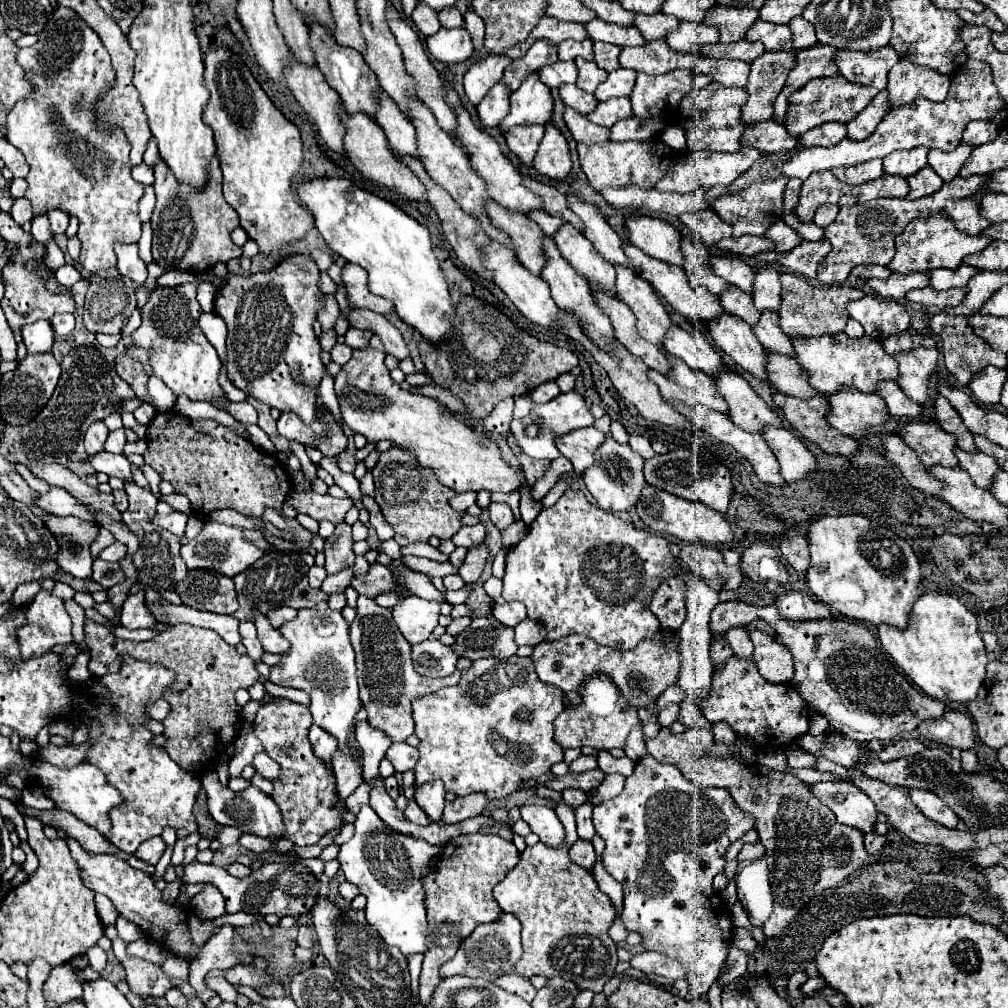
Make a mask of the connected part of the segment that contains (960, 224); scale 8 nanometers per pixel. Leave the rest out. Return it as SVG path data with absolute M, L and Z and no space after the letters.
M955 199L945 203L945 211L955 219L955 225L959 231L969 233L969 235L977 235L983 233L989 227L989 219L985 219L981 215L981 201L977 199Z

